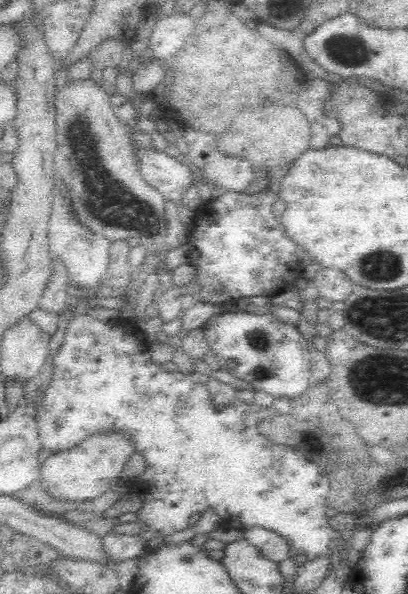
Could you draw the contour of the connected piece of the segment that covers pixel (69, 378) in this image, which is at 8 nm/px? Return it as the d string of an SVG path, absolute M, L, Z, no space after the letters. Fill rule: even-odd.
M75 314L67 322L63 344L53 354L51 380L45 388L37 414L37 439L41 449L49 452L71 448L71 444L77 444L79 440L87 438L97 430L127 428L129 432L133 432L133 436L139 440L139 452L147 456L147 472L141 477L139 484L145 490L140 502L143 510L139 512L139 516L147 526L142 536L151 543L187 528L191 515L201 513L203 508L209 506L219 513L226 527L246 528L257 524L278 532L290 542L291 552L305 551L309 558L313 558L319 554L327 554L335 548L339 532L334 531L327 523L331 514L325 502L329 488L327 476L317 464L301 458L299 452L293 454L293 450L287 446L271 444L257 430L263 418L275 414L275 408L263 408L257 404L235 404L221 410L215 409L209 402L213 394L208 390L207 384L193 382L190 373L183 370L163 370L151 360L152 356L149 356L147 349L149 341L137 336L138 321L119 316L109 324L91 314ZM173 484L183 486L173 488ZM169 490L179 490L179 496L173 496ZM181 492L193 492L193 498L181 498Z

